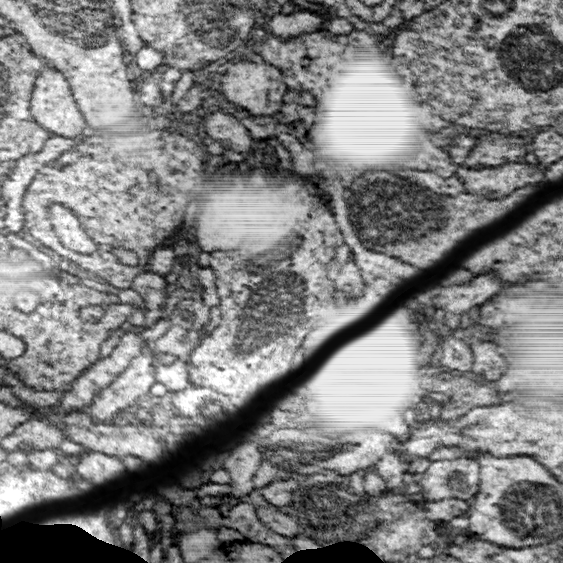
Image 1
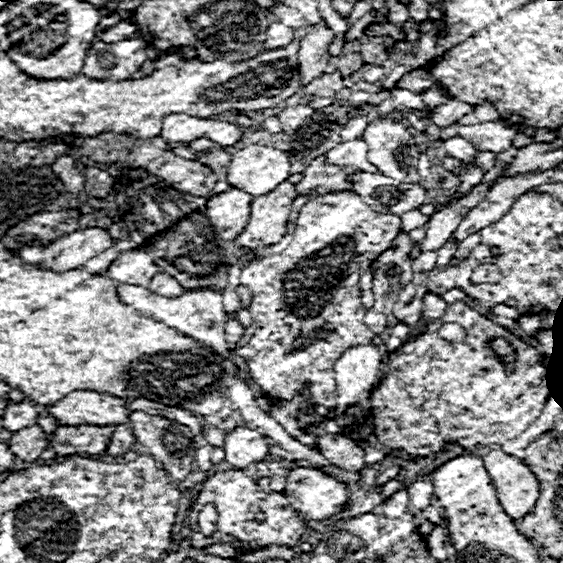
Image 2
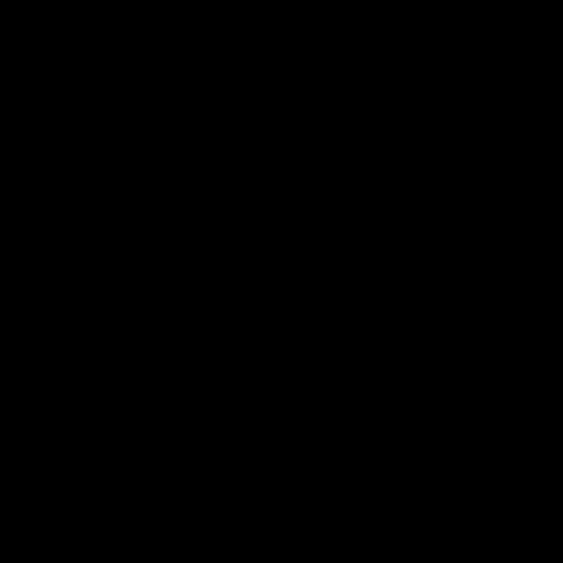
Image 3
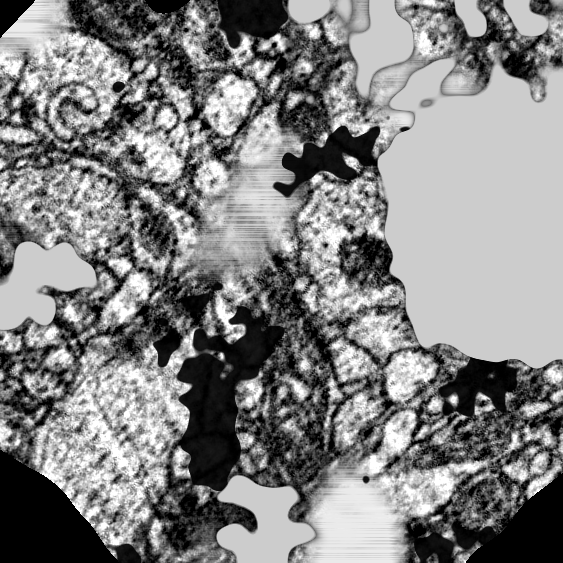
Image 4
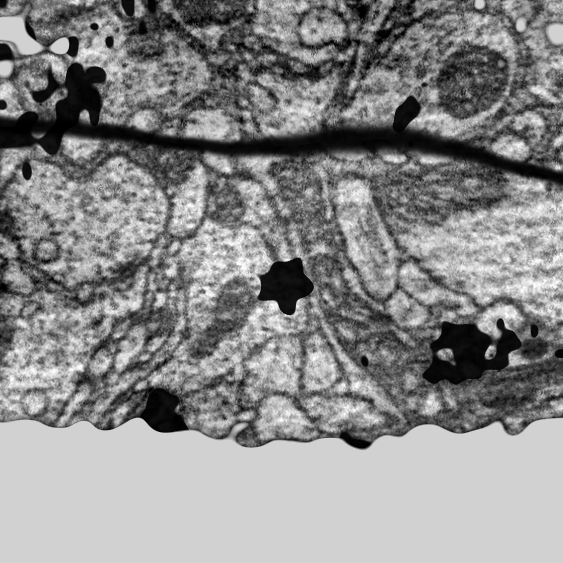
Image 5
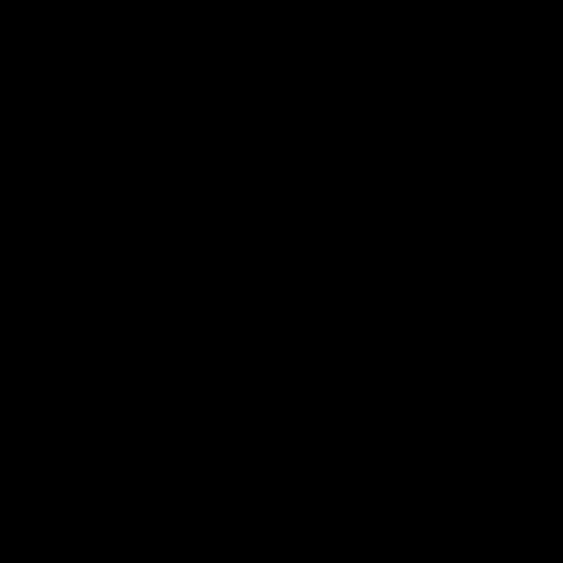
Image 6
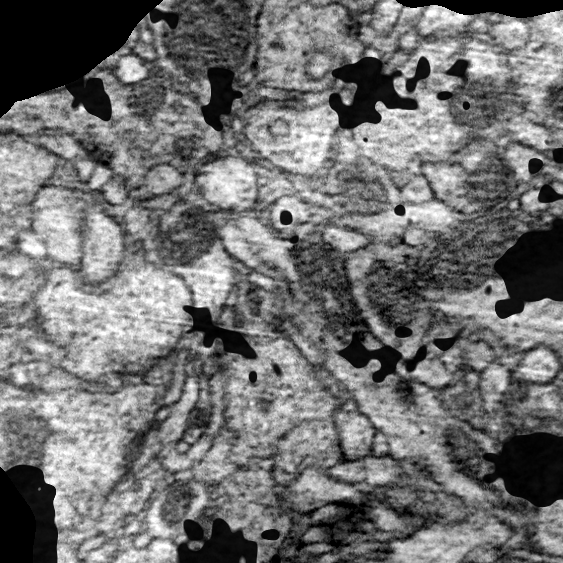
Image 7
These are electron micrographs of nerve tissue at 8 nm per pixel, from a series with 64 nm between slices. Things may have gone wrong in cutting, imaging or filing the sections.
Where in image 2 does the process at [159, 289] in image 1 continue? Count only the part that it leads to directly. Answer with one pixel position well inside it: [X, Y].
[433, 305]

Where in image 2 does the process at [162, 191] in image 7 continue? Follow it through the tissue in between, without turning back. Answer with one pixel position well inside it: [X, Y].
[393, 508]

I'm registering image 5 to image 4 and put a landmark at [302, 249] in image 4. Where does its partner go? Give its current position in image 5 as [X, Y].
[272, 245]

